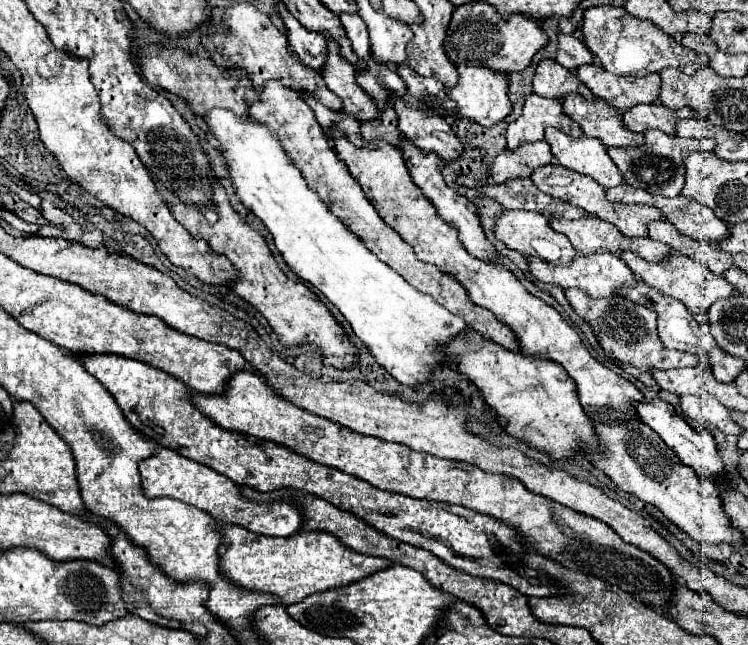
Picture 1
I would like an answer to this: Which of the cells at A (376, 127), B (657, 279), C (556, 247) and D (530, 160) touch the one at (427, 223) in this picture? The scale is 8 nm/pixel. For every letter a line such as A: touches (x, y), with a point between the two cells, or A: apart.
A: touches (384, 141)
B: apart
C: apart
D: apart

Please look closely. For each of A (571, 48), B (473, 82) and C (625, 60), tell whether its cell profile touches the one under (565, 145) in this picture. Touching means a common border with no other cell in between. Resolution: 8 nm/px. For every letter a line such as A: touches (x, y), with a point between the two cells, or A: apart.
A: apart
B: apart
C: apart

